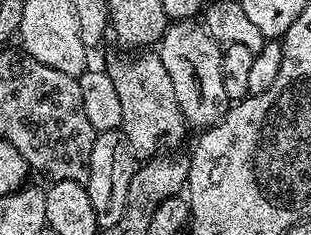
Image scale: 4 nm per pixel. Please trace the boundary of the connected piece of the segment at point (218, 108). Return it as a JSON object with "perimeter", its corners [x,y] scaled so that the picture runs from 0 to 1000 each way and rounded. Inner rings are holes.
{"perimeter":[[[559,85],[537,106],[514,183],[514,243],[527,289],[540,289],[540,323],[553,323],[553,374],[566,374],[579,477],[614,540],[691,536],[733,464],[720,336],[707,306],[717,200],[701,196],[688,162],[698,157],[633,89]]]}

